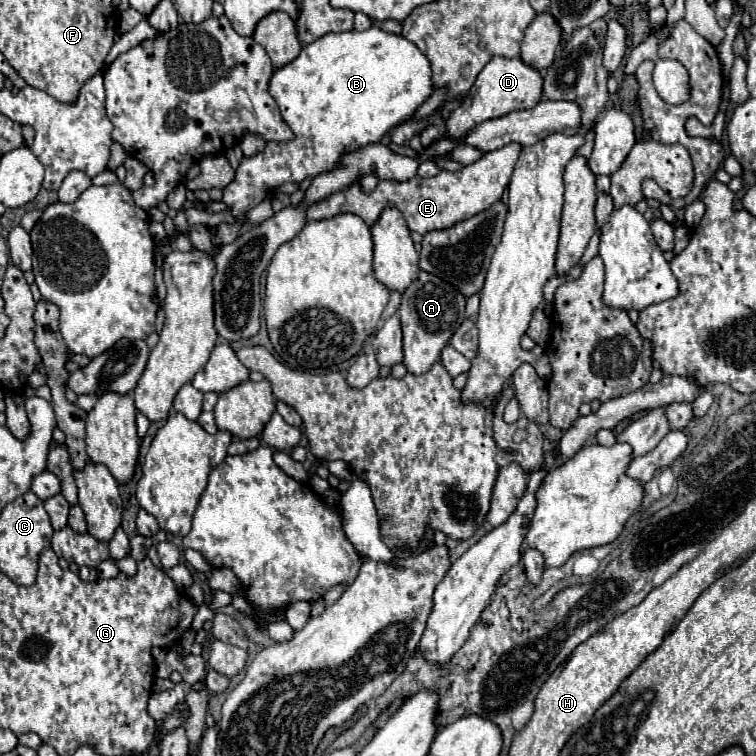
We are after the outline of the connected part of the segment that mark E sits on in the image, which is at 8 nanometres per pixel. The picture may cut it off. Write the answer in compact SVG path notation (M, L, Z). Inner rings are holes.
M511 142L511 144L507 144L495 152L483 154L477 162L463 166L457 172L441 170L437 176L427 178L427 180L423 180L419 176L415 176L407 182L379 180L377 188L369 194L361 188L359 182L355 182L347 190L335 192L331 196L311 204L305 210L305 214L307 214L307 220L321 220L321 218L337 216L341 212L351 212L351 214L361 216L369 226L373 226L373 222L379 218L385 204L391 202L405 216L409 230L415 230L419 234L427 234L431 230L443 230L443 228L453 226L455 222L461 222L465 218L471 218L471 216L487 210L491 204L501 200L501 196L509 184L513 166L517 162L519 150L521 150L521 146L517 142Z

